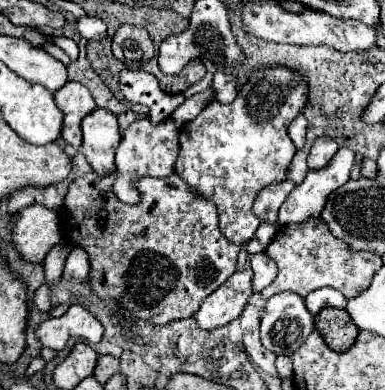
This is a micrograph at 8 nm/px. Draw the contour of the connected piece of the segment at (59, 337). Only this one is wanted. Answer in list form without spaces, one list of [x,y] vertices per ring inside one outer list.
[[[72,304],[64,316],[44,320],[36,326],[36,336],[44,348],[62,350],[68,338],[84,338],[88,344],[96,344],[102,338],[102,324],[82,306]]]

